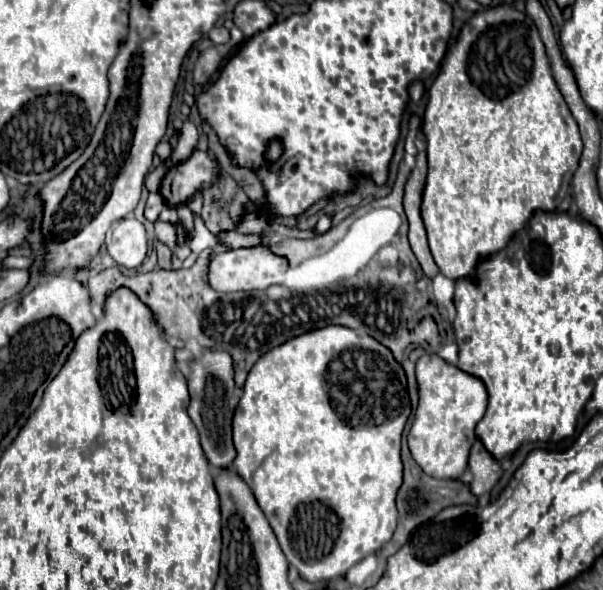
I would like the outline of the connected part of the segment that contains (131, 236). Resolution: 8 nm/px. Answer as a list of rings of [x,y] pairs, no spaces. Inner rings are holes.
[[[136,218],[120,220],[108,240],[108,254],[118,266],[138,268],[148,252],[148,236],[142,222]]]

